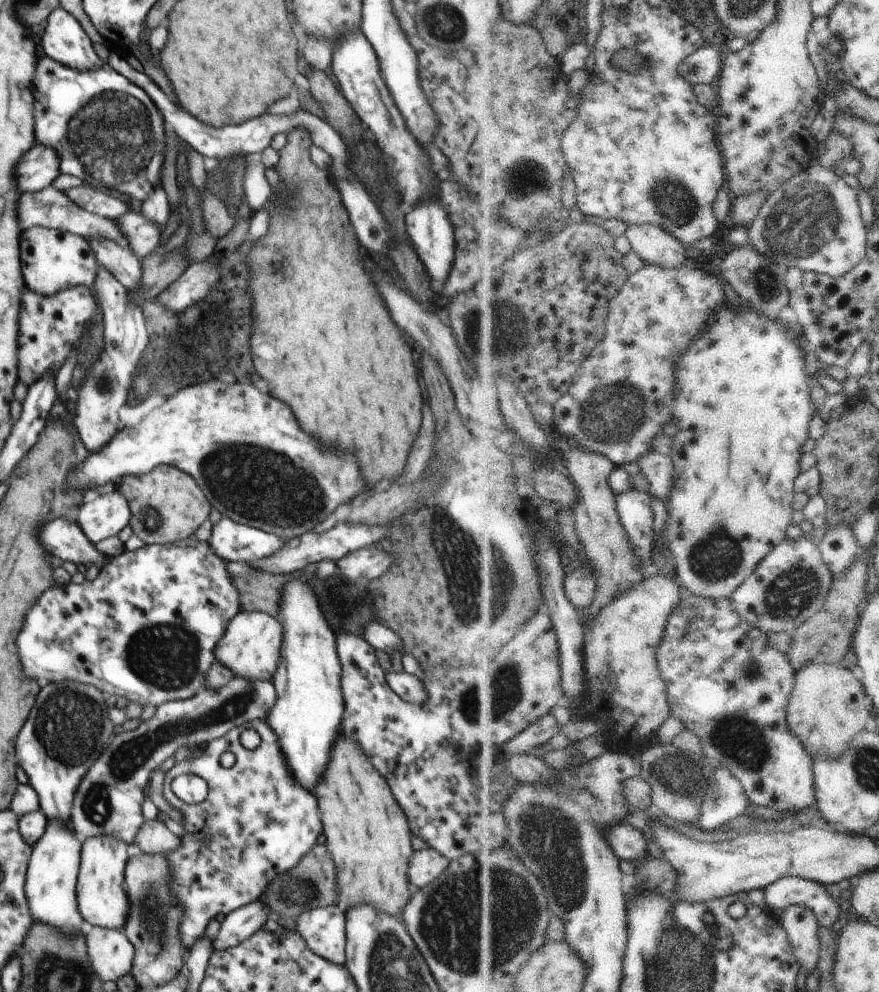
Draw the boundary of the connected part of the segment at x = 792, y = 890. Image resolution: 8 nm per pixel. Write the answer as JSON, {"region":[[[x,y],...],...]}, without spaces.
{"region":[[[796,876],[784,877],[766,889],[766,902],[782,912],[790,906],[808,906],[815,911],[820,926],[828,929],[836,926],[842,916],[842,906],[828,885]]]}

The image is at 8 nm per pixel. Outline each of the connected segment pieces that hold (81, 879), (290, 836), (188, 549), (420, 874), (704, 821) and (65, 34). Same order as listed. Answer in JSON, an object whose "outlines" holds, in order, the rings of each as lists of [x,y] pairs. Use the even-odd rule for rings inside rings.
{"outlines":[[[[90,837],[82,842],[81,863],[75,888],[80,914],[89,927],[104,927],[123,931],[129,915],[129,898],[124,890],[125,866],[131,849],[120,839]]],[[[254,720],[254,722],[245,722],[236,728],[233,728],[231,731],[228,731],[224,736],[220,738],[211,740],[207,742],[203,752],[201,755],[195,756],[194,759],[189,761],[184,761],[181,763],[176,763],[166,774],[163,782],[163,795],[165,796],[168,804],[174,808],[174,810],[178,810],[180,814],[183,816],[182,821],[180,822],[184,827],[184,833],[180,839],[180,846],[175,848],[173,851],[165,853],[166,860],[169,862],[169,866],[171,867],[171,879],[167,882],[167,886],[164,891],[165,896],[170,900],[174,901],[175,905],[178,904],[183,908],[183,917],[181,918],[181,923],[179,924],[178,934],[179,939],[181,940],[182,946],[186,948],[186,954],[184,954],[184,962],[187,958],[188,949],[191,949],[197,942],[198,939],[201,939],[205,936],[205,930],[208,926],[208,923],[218,916],[218,914],[222,914],[222,916],[226,916],[228,913],[231,913],[233,910],[237,908],[246,906],[248,903],[252,901],[259,900],[268,888],[269,882],[272,882],[272,879],[276,875],[281,875],[284,871],[292,870],[300,861],[301,858],[308,854],[308,851],[311,851],[316,846],[316,840],[318,840],[318,836],[323,833],[322,822],[320,822],[320,816],[318,816],[318,802],[316,802],[316,796],[312,794],[312,792],[308,792],[306,788],[301,787],[298,781],[295,781],[293,774],[289,771],[288,763],[285,761],[284,753],[281,753],[280,743],[277,741],[277,736],[272,732],[272,728],[264,722],[264,720]],[[248,728],[254,728],[256,732],[261,736],[260,745],[255,749],[246,749],[240,743],[240,734],[242,734],[243,730]],[[224,752],[232,752],[235,756],[234,765],[230,768],[222,767],[222,764],[219,762],[219,756],[222,756]],[[180,774],[196,774],[204,780],[206,780],[208,784],[208,796],[202,801],[198,806],[197,805],[189,805],[184,803],[180,798],[174,795],[174,792],[170,789],[170,783],[176,776],[180,776]],[[204,826],[208,826],[208,832],[214,832],[214,834],[210,834],[212,836],[212,840],[210,840],[210,844],[206,846],[208,850],[206,850],[206,856],[204,856],[204,850],[194,850],[194,852],[198,852],[198,854],[188,854],[188,844],[192,844],[192,848],[198,848],[196,846],[196,842],[200,840],[198,838],[198,832],[196,832],[196,828],[202,828],[204,830]]],[[[194,536],[172,544],[160,545],[156,543],[155,545],[145,545],[144,548],[134,552],[126,550],[120,556],[111,557],[110,562],[99,570],[96,580],[85,580],[82,584],[70,582],[68,585],[56,586],[56,588],[46,590],[40,596],[38,604],[26,614],[24,628],[22,628],[22,632],[20,632],[18,640],[16,640],[24,672],[30,678],[38,680],[40,686],[56,681],[76,680],[82,682],[82,684],[94,685],[106,697],[110,696],[110,694],[117,697],[124,696],[128,702],[136,701],[141,705],[153,704],[158,706],[174,699],[189,699],[206,688],[206,673],[215,661],[215,646],[224,636],[226,627],[232,617],[240,612],[240,602],[236,587],[232,584],[231,576],[226,570],[225,560],[212,552],[208,542],[200,542]]],[[[432,847],[413,851],[407,870],[409,882],[421,889],[435,881],[449,864],[451,862]]],[[[717,764],[712,790],[704,802],[703,814],[697,823],[706,832],[720,830],[724,824],[747,813],[751,804],[752,800],[742,780],[736,778],[728,766]]],[[[59,6],[50,13],[42,36],[46,57],[72,70],[89,73],[105,64],[92,44],[82,25],[67,10]]]]}

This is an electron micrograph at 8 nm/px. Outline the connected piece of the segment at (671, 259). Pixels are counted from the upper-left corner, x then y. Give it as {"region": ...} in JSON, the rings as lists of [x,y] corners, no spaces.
{"region":[[[636,224],[627,231],[633,251],[638,252],[647,264],[663,268],[685,267],[688,250],[682,242],[658,224]]]}

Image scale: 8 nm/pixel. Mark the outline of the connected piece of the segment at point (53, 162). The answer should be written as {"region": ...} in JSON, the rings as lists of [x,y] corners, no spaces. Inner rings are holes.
{"region":[[[36,144],[24,156],[16,170],[20,192],[24,190],[36,192],[49,187],[60,173],[59,154],[56,149],[53,146]]]}

